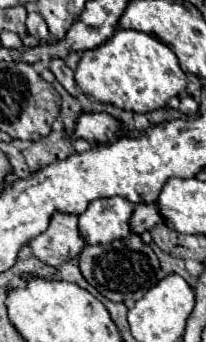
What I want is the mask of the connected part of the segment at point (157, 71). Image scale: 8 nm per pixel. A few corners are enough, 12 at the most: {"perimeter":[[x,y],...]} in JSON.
{"perimeter":[[133,29],[85,51],[85,95],[135,113],[187,87],[175,53]]}

